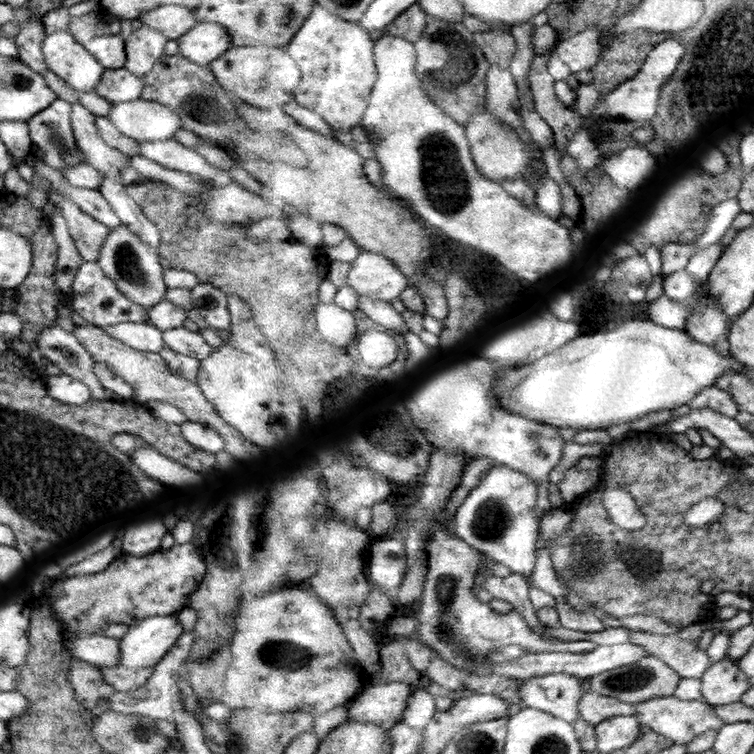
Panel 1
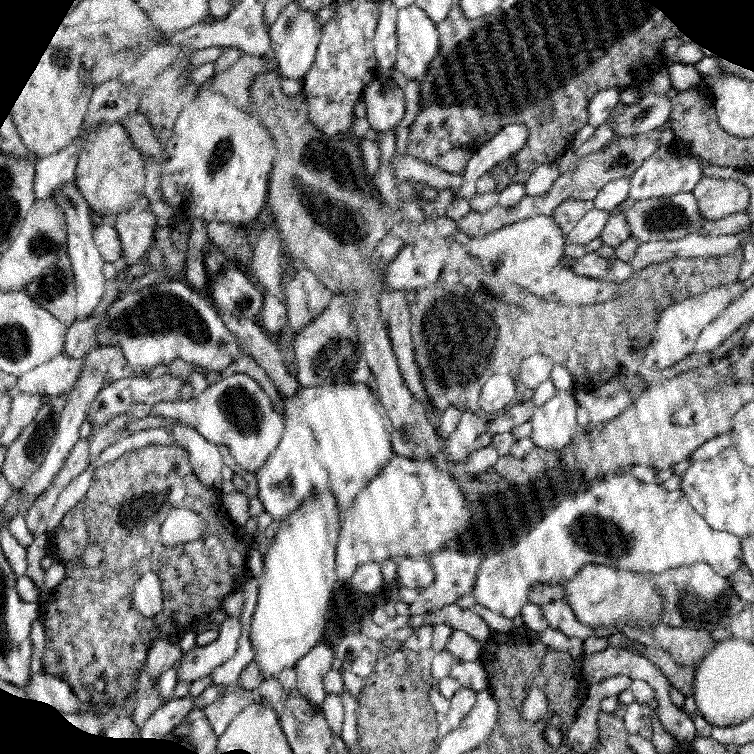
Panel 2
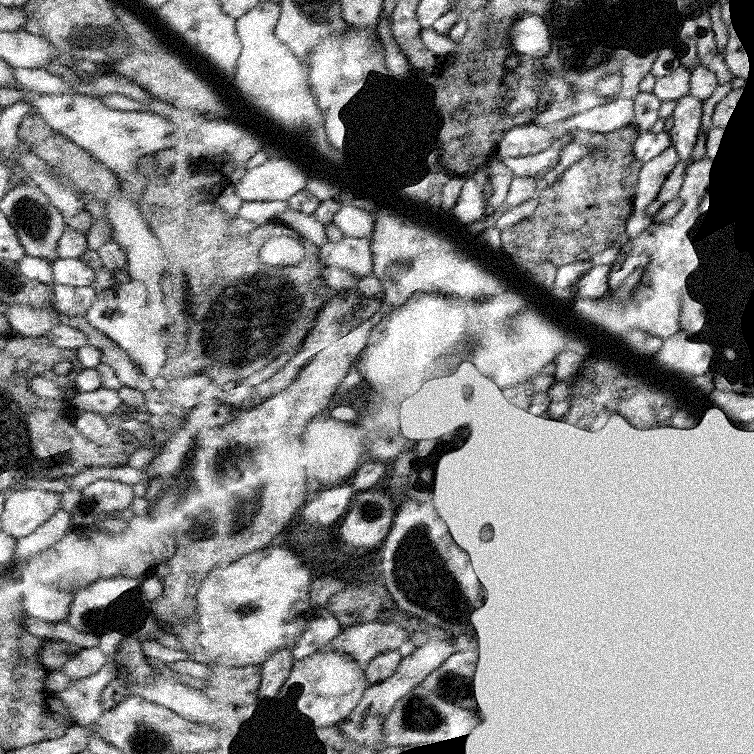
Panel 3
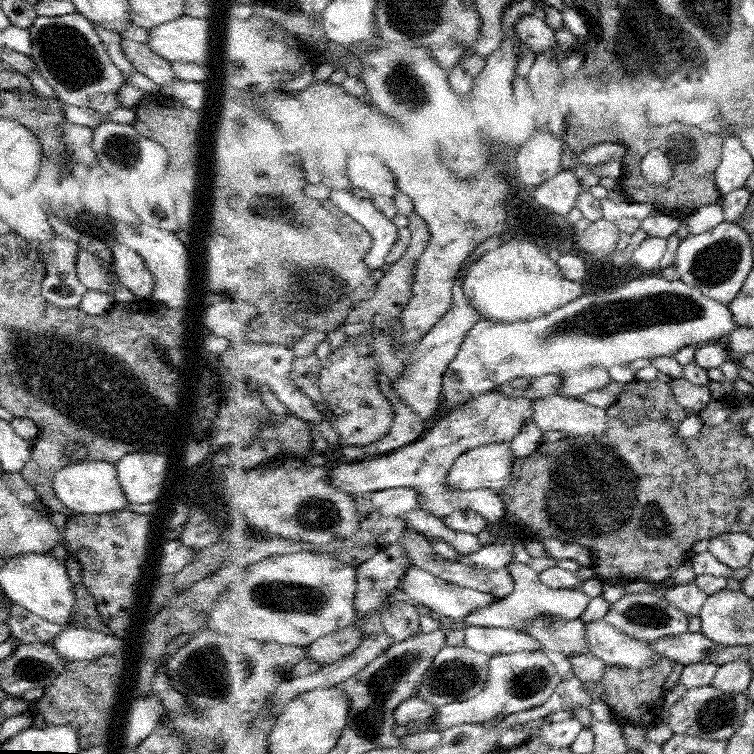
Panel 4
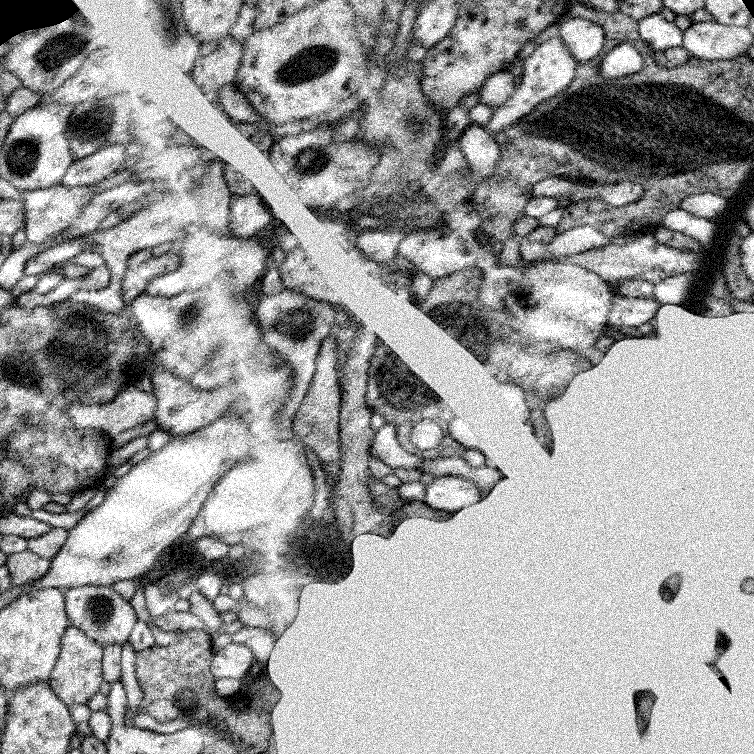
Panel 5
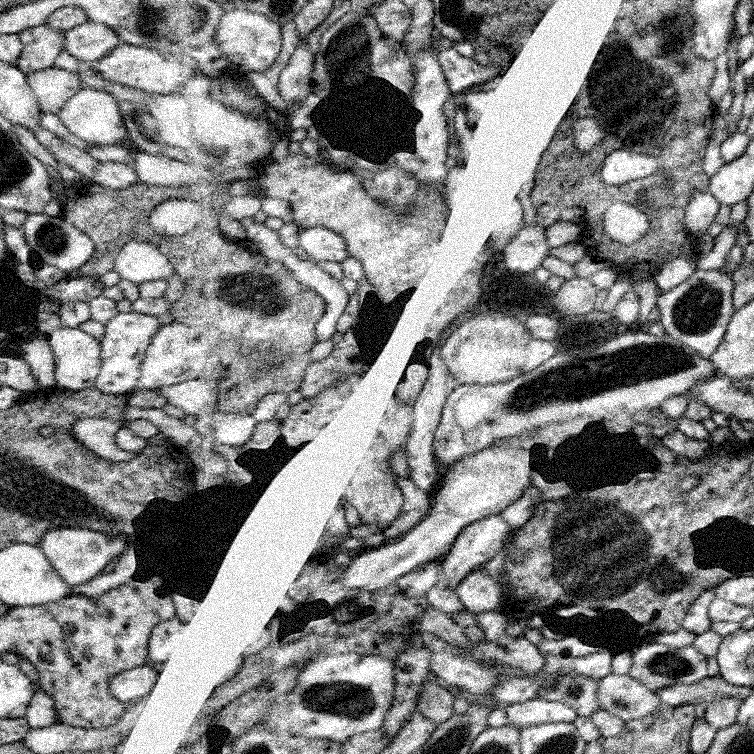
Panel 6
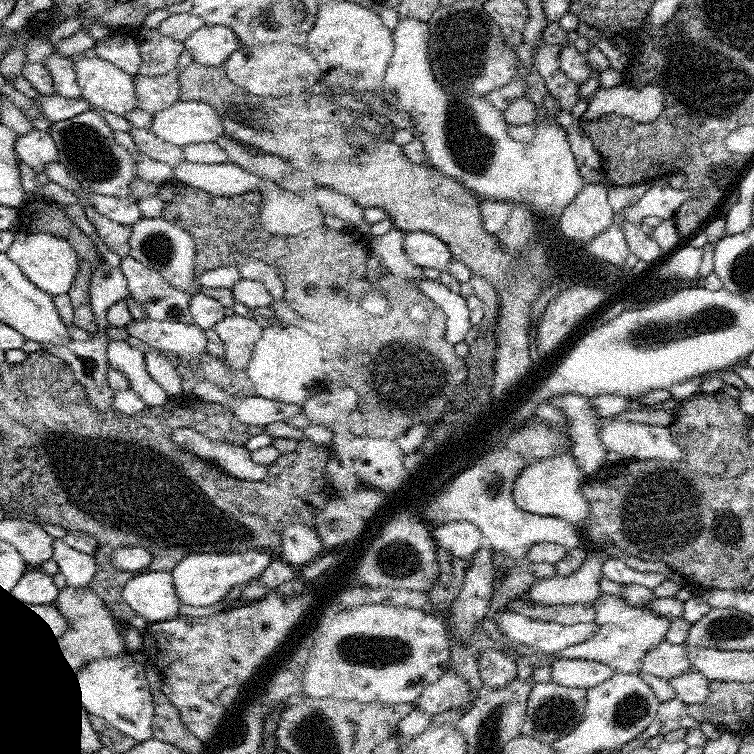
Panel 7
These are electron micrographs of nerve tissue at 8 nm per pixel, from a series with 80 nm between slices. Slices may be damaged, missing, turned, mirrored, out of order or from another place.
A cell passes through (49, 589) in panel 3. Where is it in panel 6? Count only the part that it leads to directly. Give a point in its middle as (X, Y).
(131, 686)

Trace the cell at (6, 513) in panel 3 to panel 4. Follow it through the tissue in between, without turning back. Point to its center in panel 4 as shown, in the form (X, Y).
(145, 478)

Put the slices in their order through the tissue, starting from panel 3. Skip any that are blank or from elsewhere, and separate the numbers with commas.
3, 2, 1, 5, 7, 4, 6

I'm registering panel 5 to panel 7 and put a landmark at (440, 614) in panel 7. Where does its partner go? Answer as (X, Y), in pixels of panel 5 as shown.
(258, 128)

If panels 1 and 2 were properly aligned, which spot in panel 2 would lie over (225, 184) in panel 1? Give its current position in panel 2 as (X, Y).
(693, 342)

